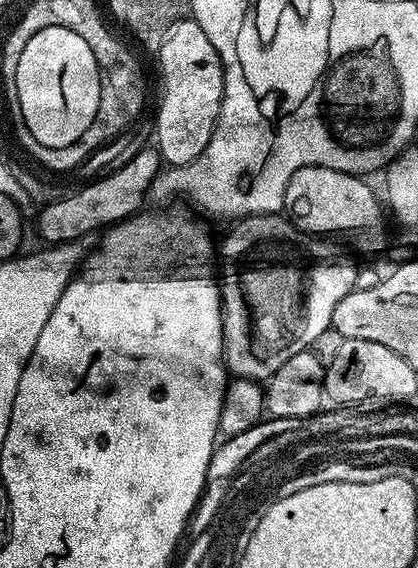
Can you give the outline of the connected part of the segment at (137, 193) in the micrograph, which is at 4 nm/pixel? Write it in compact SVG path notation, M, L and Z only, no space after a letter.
M149 145L137 151L118 171L97 179L86 185L82 191L74 195L54 198L53 202L44 204L40 209L41 216L37 219L37 231L41 234L42 244L60 245L84 240L84 235L92 231L100 232L110 225L116 225L136 214L142 208L141 202L145 195L150 194L155 177L163 169L161 152L156 146Z

